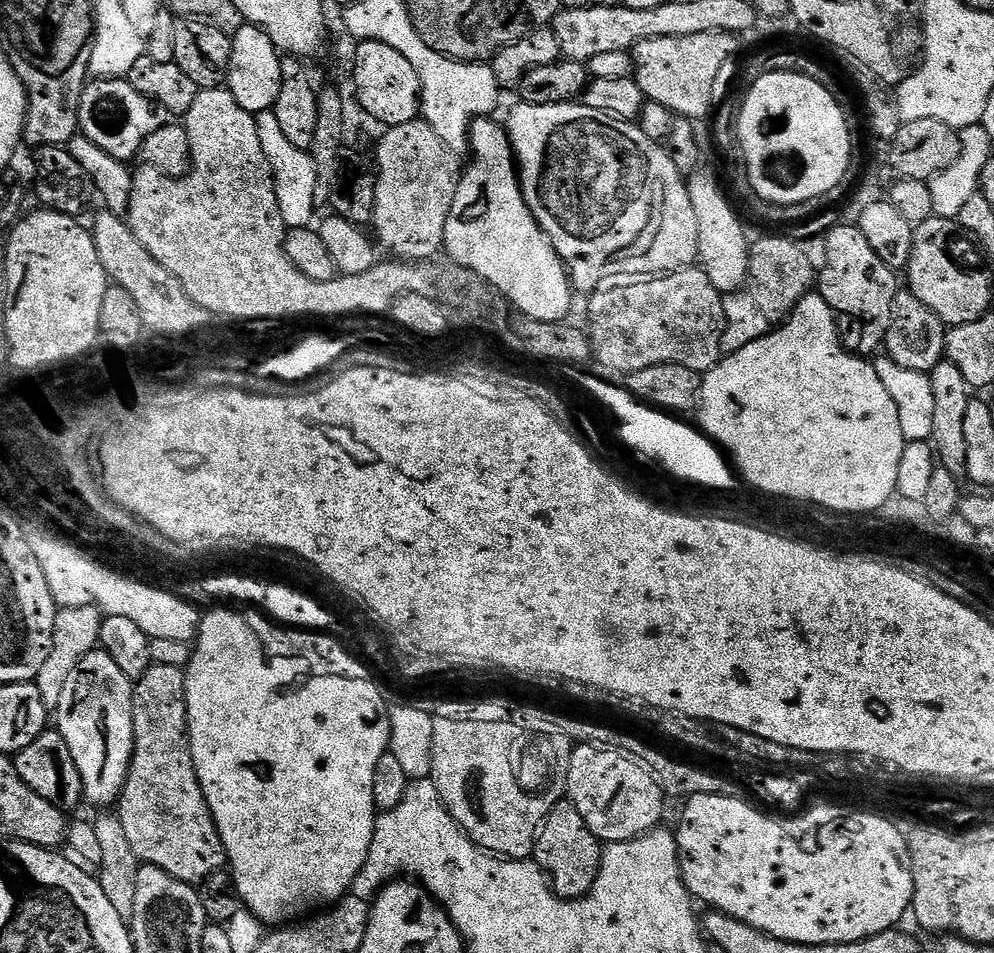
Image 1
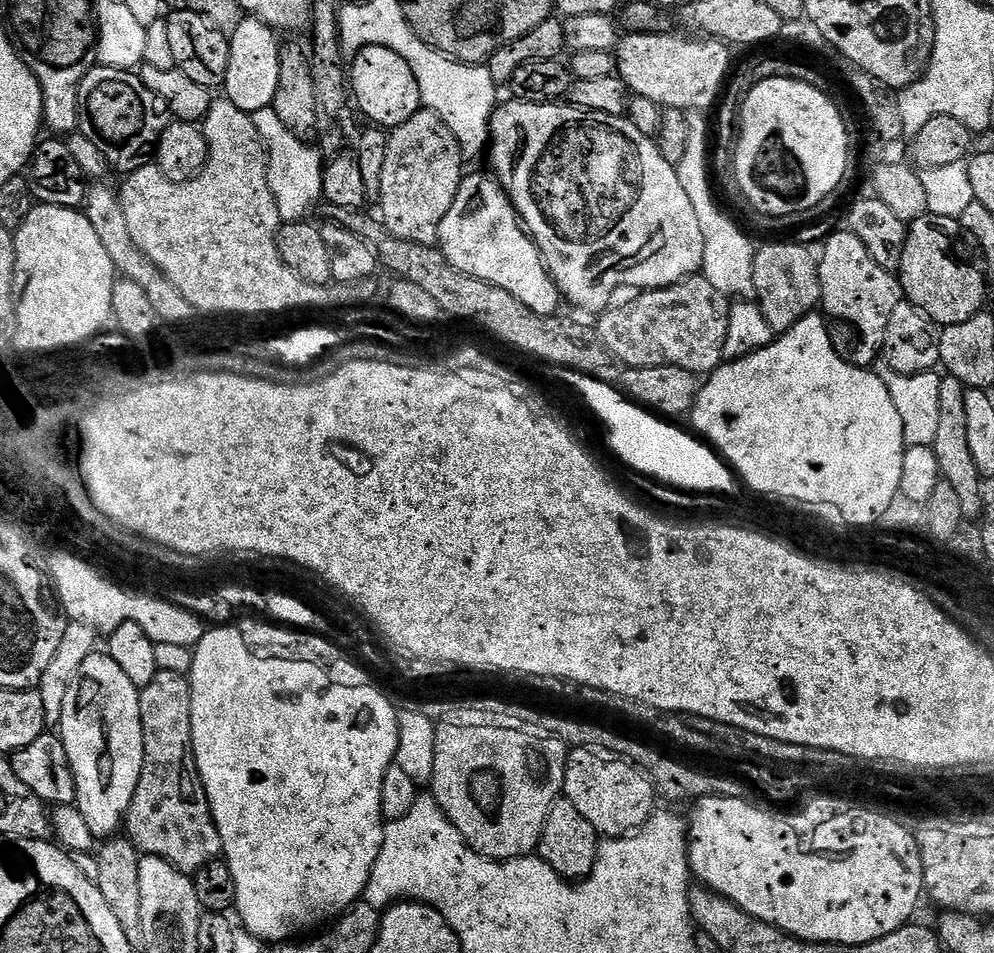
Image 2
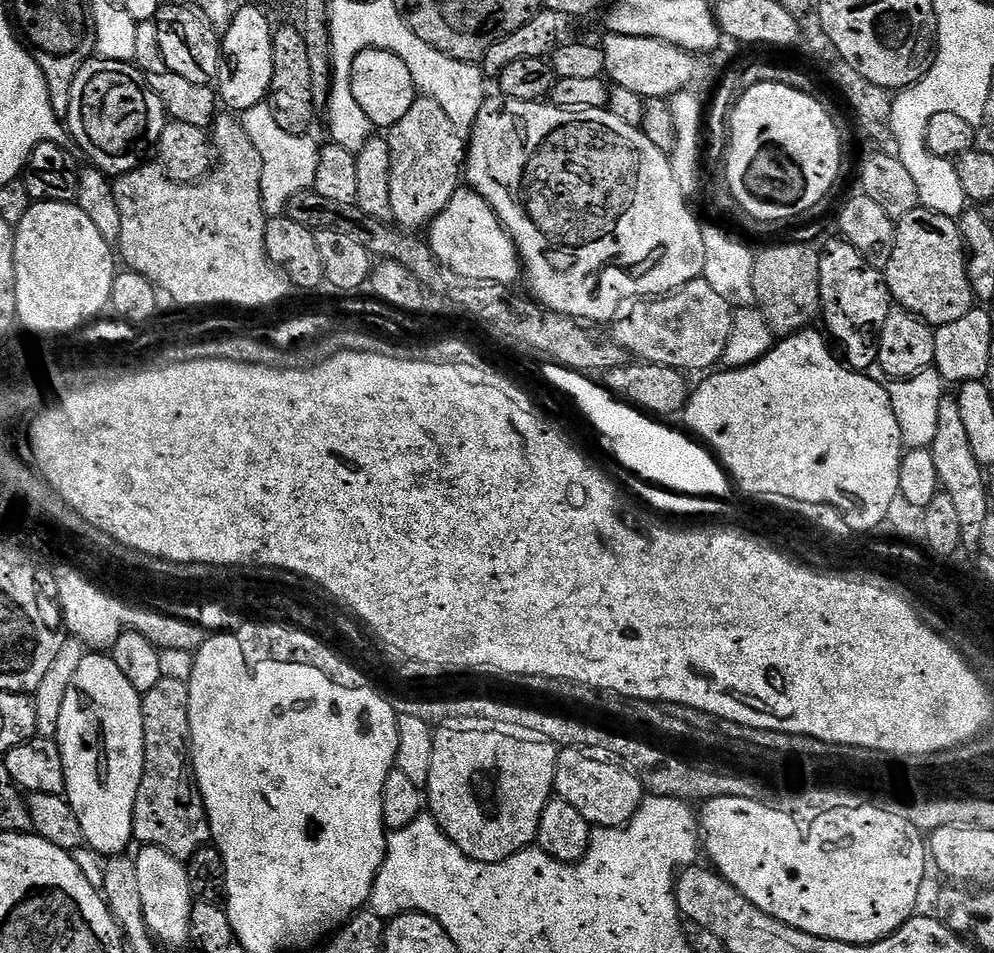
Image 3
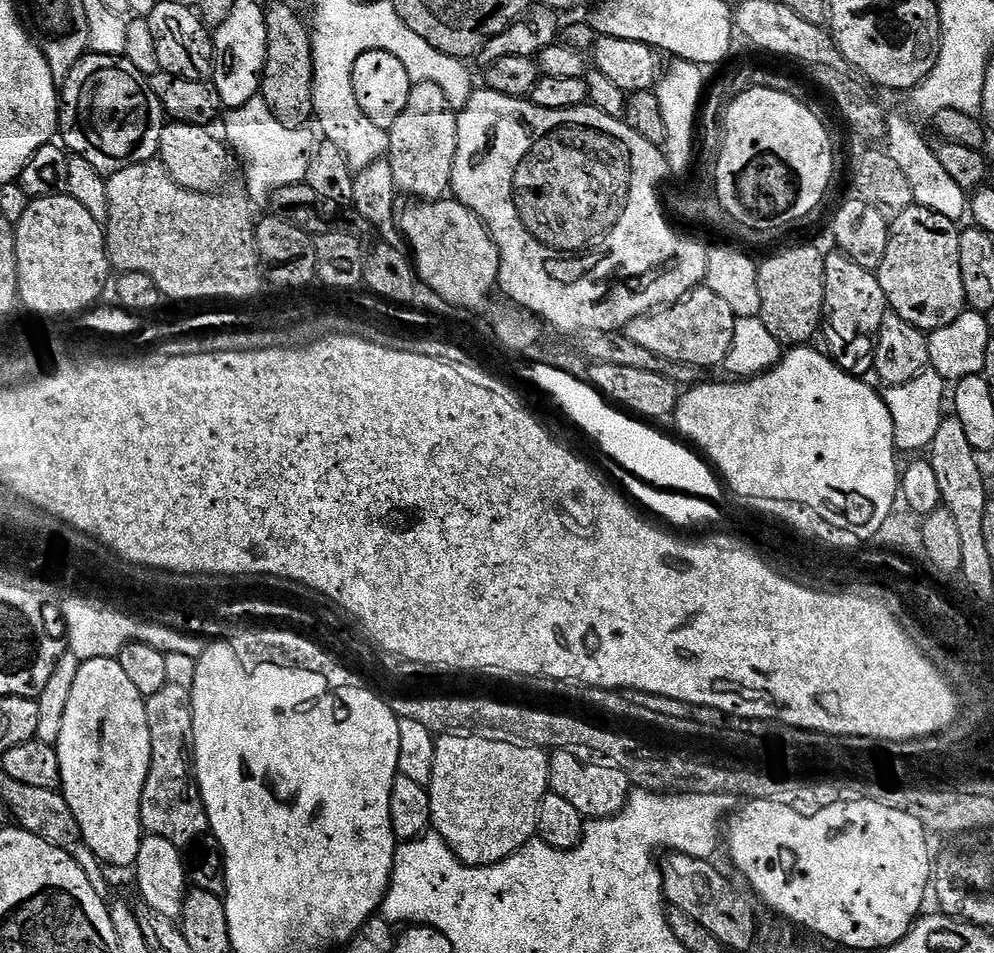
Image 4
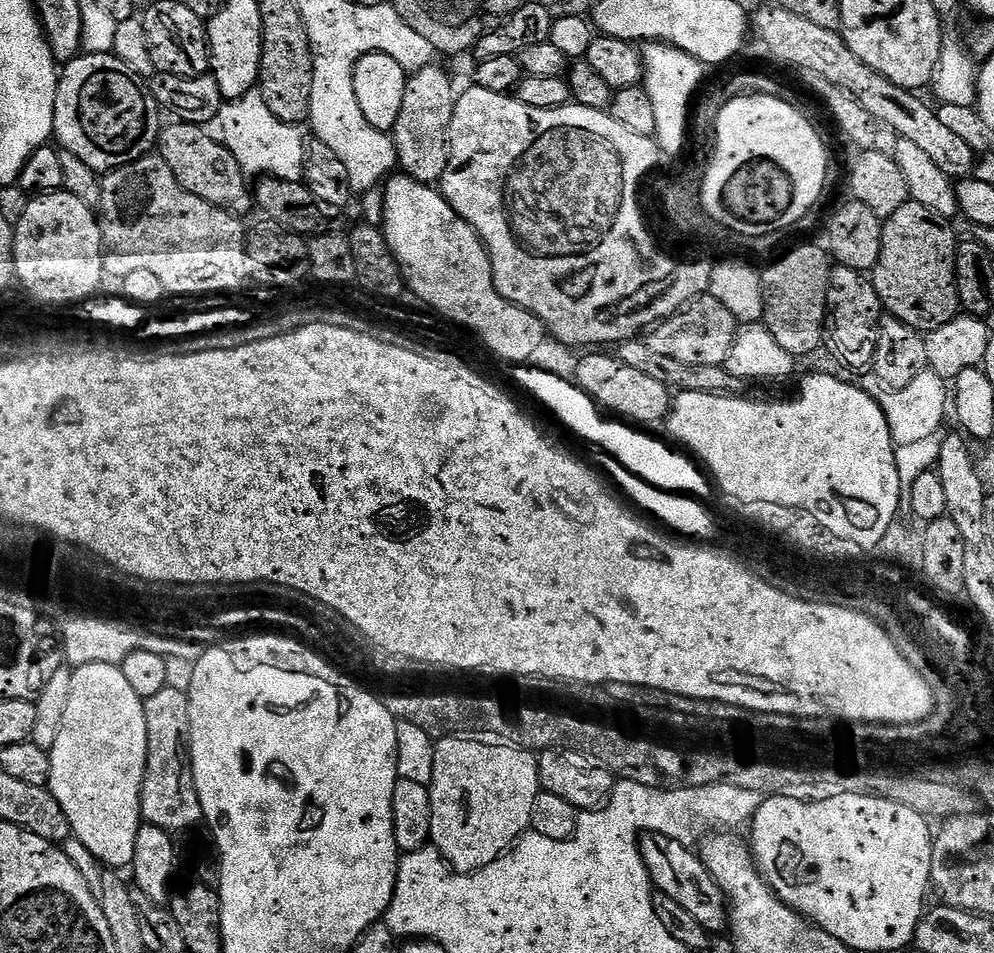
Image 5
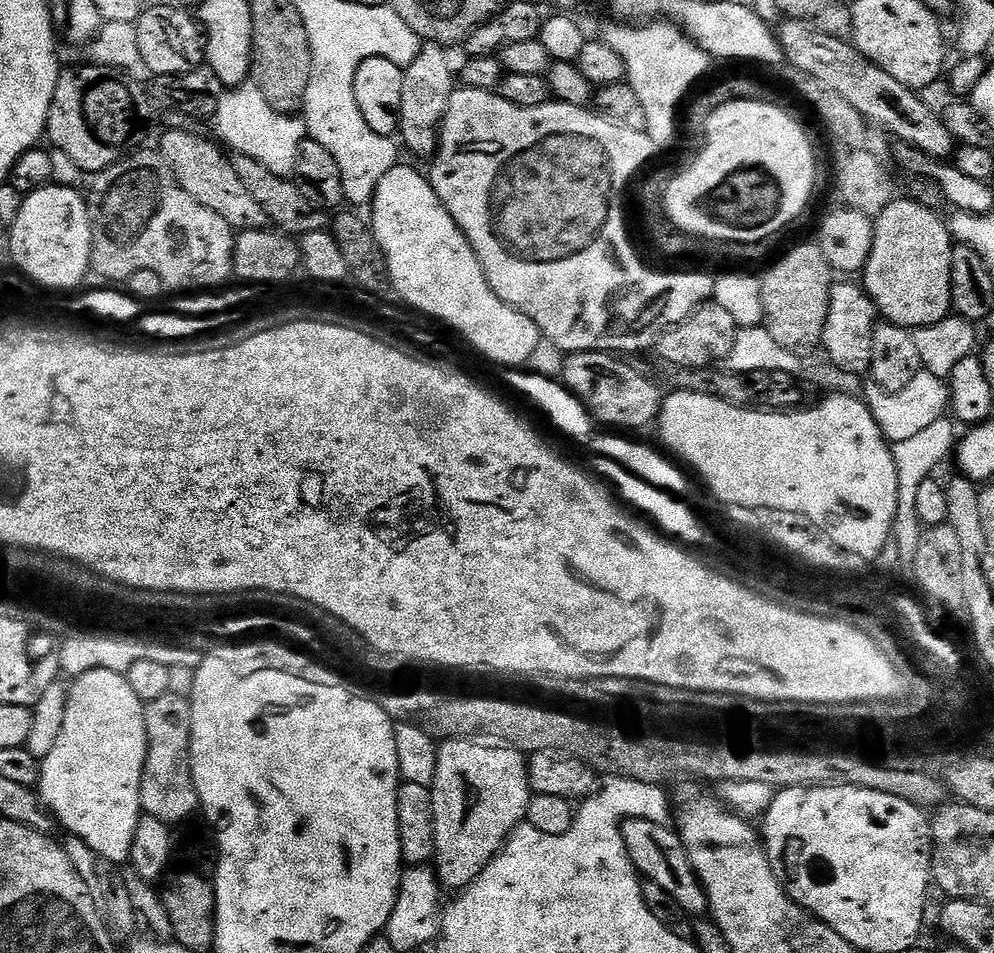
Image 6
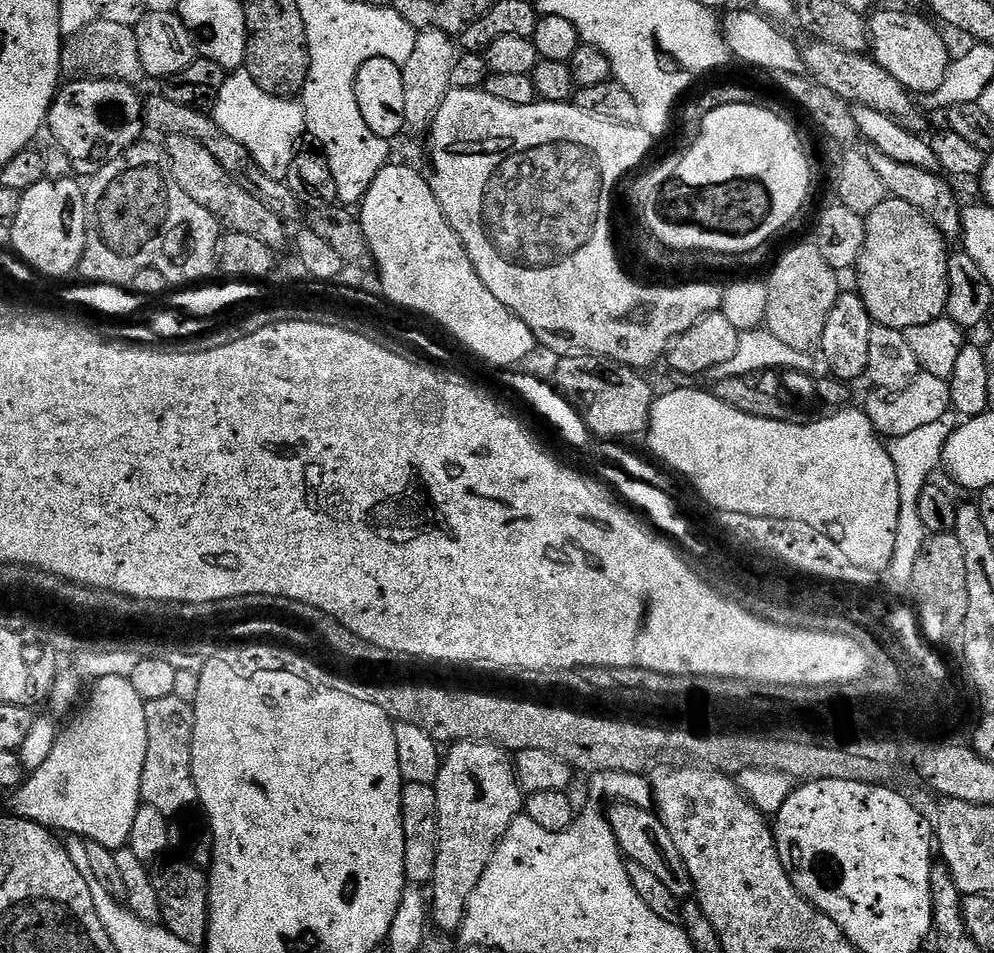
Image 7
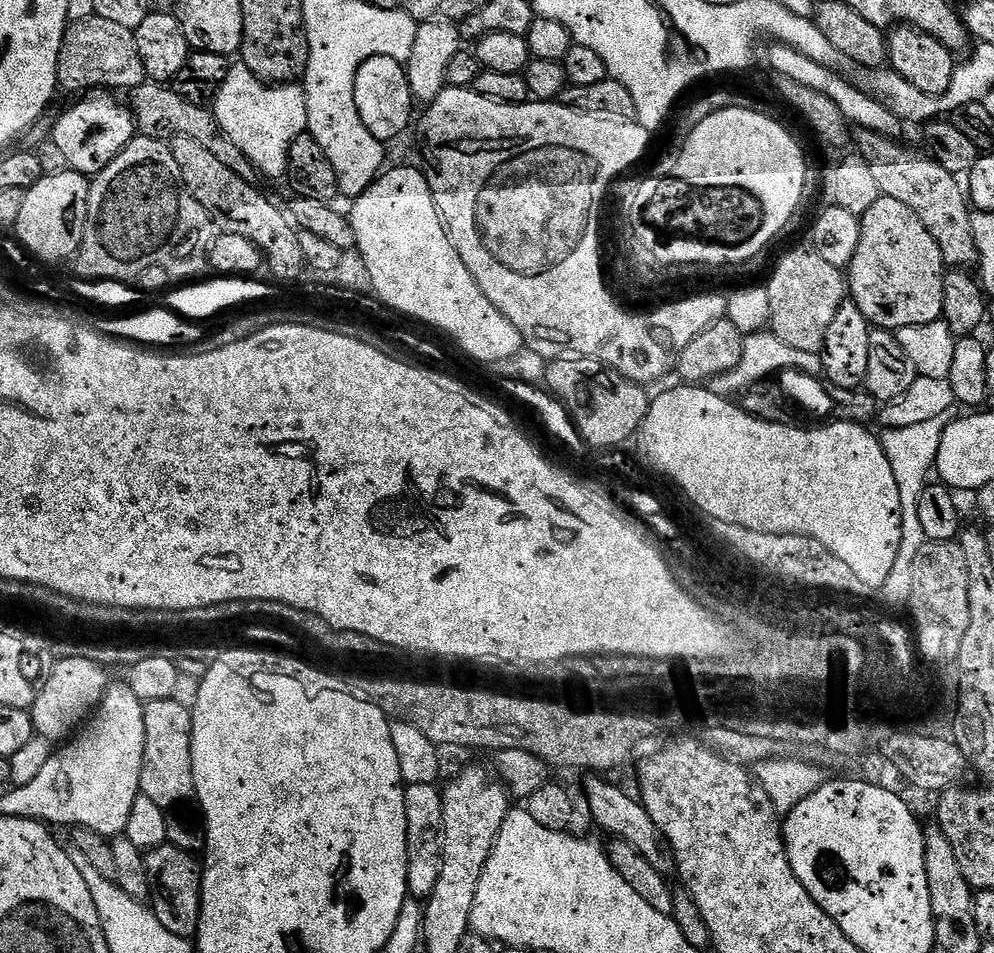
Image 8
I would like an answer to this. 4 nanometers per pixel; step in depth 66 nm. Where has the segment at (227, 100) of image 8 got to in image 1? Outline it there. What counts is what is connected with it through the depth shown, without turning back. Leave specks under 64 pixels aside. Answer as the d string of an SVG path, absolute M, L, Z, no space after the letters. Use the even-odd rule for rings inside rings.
M275 111L259 113L256 116L256 125L258 126L258 136L262 138L262 150L272 167L272 177L278 194L278 206L282 210L285 229L313 227L314 221L317 219L318 170L314 166L311 151L294 146L294 142L290 142L290 138L286 138L286 133L283 132L282 125L278 123Z

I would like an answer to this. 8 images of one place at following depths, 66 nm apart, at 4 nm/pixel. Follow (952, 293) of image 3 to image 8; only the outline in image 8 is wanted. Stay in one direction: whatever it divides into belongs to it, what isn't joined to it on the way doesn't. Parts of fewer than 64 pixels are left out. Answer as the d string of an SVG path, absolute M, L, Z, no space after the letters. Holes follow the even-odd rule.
M880 196L870 210L860 217L860 237L854 250L854 258L846 269L846 288L851 303L862 310L869 325L877 328L895 330L906 326L926 326L941 319L944 315L944 273L946 265L938 242L930 238L930 230L922 226L922 218L910 210L903 202L895 198Z

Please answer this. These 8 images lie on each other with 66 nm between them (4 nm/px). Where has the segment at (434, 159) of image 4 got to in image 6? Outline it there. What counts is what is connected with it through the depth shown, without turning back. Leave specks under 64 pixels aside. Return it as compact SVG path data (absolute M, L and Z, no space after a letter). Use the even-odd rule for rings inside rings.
M425 43L418 58L404 68L398 136L404 139L403 147L408 147L416 156L435 157L440 146L440 123L444 120L448 103L458 84L448 52L445 45Z

